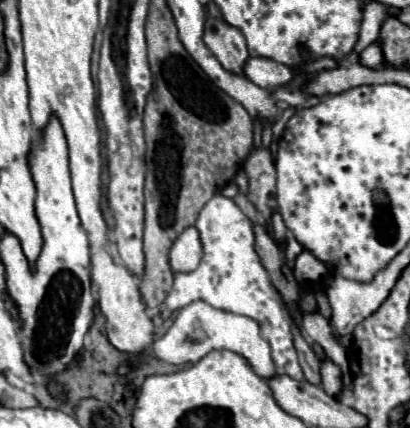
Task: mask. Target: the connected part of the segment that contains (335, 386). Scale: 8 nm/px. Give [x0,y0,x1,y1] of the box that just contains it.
[319,358,341,396]

